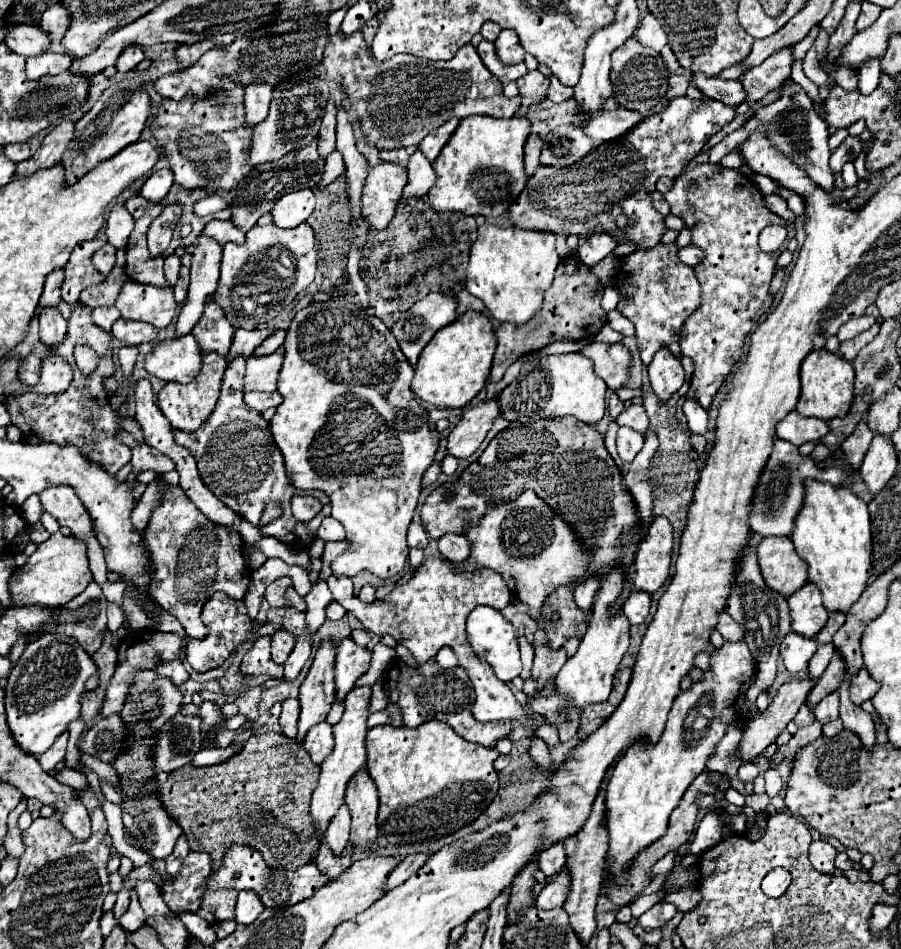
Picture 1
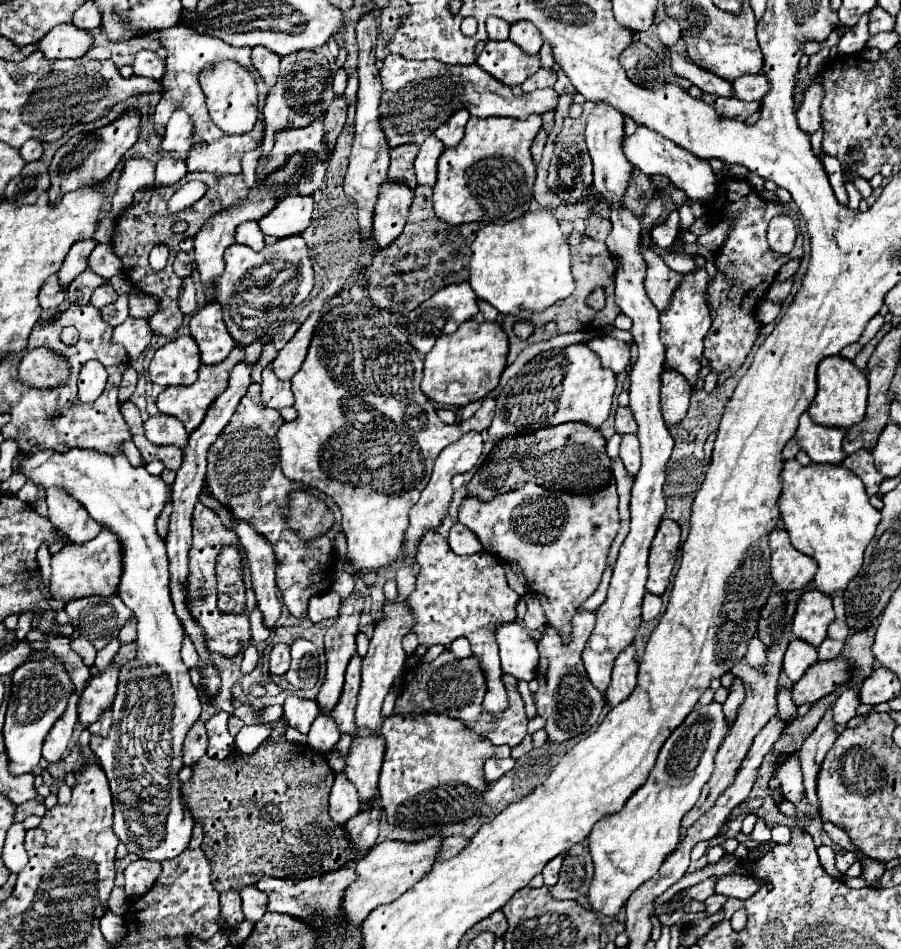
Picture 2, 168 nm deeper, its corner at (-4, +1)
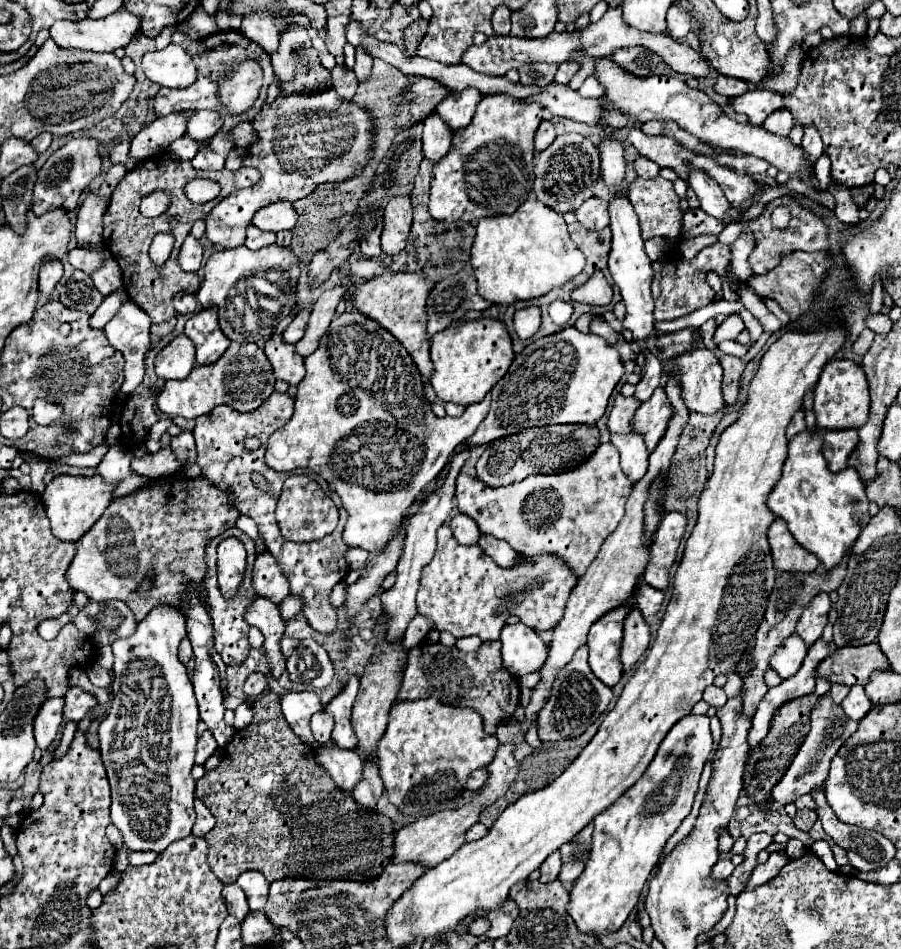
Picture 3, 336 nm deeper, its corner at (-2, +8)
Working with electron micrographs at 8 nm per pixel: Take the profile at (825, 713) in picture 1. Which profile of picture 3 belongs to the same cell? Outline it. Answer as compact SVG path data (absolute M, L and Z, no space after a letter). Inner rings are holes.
M853 686L851 688L851 692L849 692L849 696L843 700L843 710L845 710L845 714L851 718L851 720L861 720L869 710L871 710L871 700L867 698L867 694L865 694L865 690L863 690L863 686Z

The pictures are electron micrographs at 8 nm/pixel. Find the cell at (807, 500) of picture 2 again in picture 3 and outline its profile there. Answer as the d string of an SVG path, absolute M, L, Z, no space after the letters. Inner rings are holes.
M805 428L789 440L789 456L783 464L783 474L773 486L767 506L779 518L783 518L795 536L795 540L809 552L813 552L825 568L833 568L841 562L845 550L861 534L863 526L871 520L863 482L855 468L845 468L839 474L829 472L823 458L823 430Z

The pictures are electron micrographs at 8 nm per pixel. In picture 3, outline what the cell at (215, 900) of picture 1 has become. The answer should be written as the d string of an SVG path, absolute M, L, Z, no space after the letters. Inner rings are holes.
M227 884L223 888L223 900L231 916L235 916L237 920L245 920L245 916L249 914L249 904L247 904L245 892L237 884Z

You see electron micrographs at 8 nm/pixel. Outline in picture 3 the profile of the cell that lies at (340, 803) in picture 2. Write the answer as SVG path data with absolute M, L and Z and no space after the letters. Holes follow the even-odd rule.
M329 746L329 748L317 748L315 760L321 766L325 766L325 770L331 774L333 782L341 790L353 792L355 784L359 782L361 768L363 768L363 760L359 760L357 754L353 754L351 750L337 748L337 746Z

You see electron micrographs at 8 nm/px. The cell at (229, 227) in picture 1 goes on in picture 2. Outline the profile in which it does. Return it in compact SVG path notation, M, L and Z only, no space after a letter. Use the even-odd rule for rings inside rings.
M249 221L249 223L241 223L235 231L235 241L237 243L243 243L243 245L249 245L253 251L259 251L263 249L265 241L263 241L263 233L257 225L257 221Z

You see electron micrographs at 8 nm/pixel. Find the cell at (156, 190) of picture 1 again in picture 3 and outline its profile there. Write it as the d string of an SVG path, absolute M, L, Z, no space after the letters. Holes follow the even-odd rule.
M181 136L179 140L175 140L171 146L169 146L169 154L177 160L191 160L195 158L195 154L199 152L201 148L201 142L195 142L193 138L187 138L187 136Z

